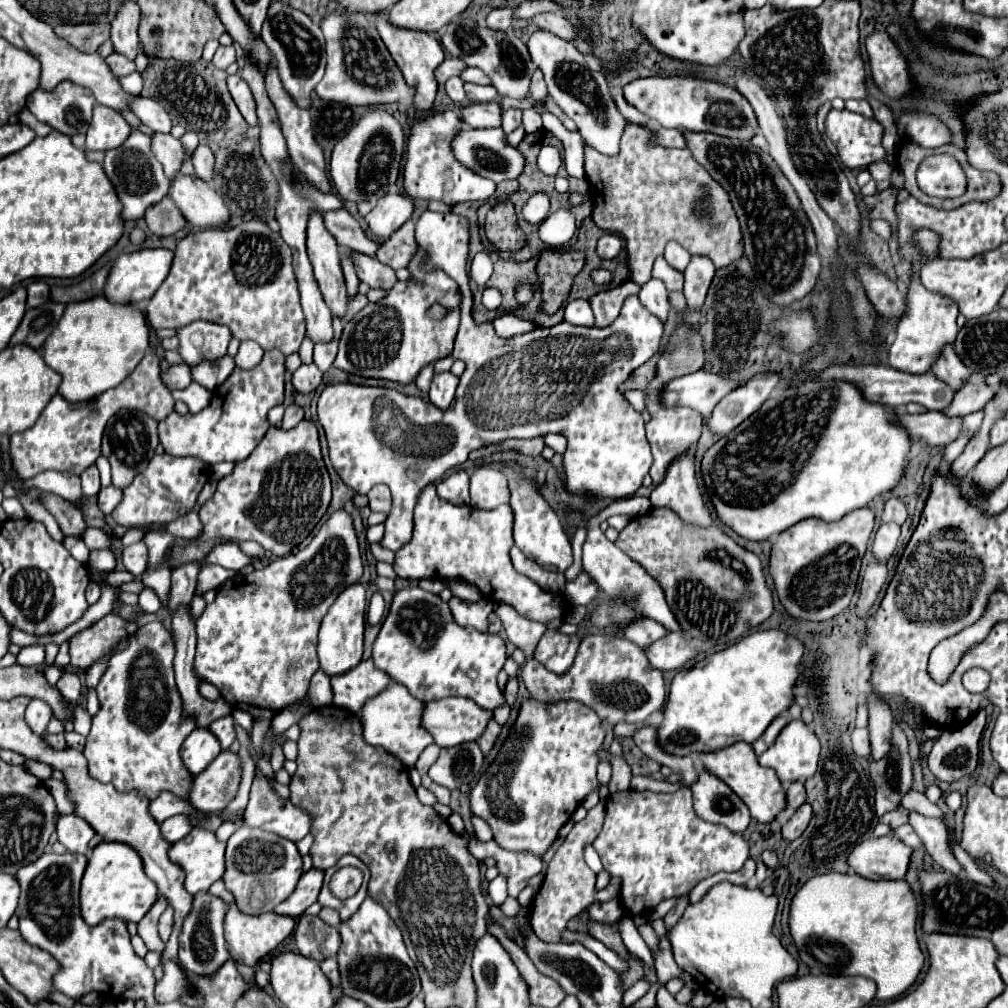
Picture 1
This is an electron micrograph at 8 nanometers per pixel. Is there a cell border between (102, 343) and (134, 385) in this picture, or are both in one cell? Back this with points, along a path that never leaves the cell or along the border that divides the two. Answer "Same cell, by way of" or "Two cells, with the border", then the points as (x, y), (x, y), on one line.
Two cells, with the border (59, 392), (68, 401), (75, 404), (89, 401), (92, 397), (120, 385), (150, 351)

